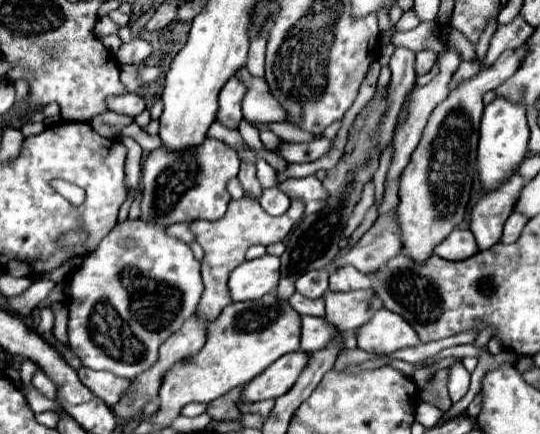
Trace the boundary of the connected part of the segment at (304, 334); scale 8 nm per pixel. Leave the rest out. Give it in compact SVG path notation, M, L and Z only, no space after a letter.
M301 316L301 350L303 352L317 352L323 350L335 336L333 330L323 318Z

